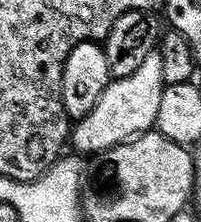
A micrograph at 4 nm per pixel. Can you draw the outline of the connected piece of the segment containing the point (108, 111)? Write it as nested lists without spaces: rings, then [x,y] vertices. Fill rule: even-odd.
[[[153,52],[146,56],[146,60],[142,60],[142,65],[130,76],[109,81],[102,96],[98,96],[98,104],[94,104],[92,111],[79,118],[71,127],[71,145],[76,145],[77,151],[85,150],[88,154],[99,155],[105,150],[113,150],[129,138],[135,138],[137,134],[145,134],[147,130],[155,127],[158,103],[162,100],[164,88],[162,56],[158,52]]]

